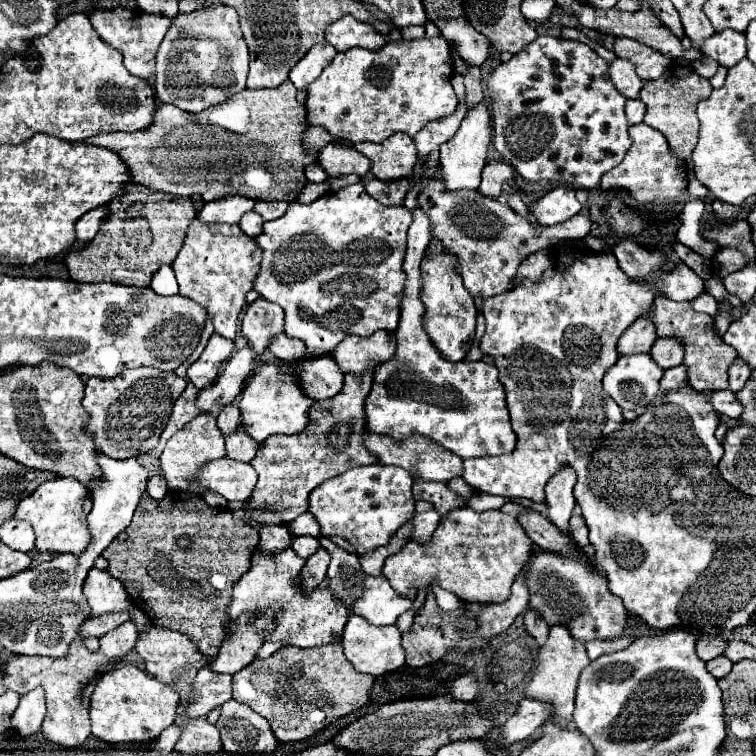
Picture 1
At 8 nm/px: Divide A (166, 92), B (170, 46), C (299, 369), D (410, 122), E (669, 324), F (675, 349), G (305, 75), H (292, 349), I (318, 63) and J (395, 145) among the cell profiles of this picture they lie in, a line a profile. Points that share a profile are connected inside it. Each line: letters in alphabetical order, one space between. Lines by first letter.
A B
C
D
E
F
G I
H
J

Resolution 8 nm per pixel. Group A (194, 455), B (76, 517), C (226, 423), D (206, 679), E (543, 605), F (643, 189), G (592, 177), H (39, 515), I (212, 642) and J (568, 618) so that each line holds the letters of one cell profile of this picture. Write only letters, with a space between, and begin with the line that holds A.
A
B H
C
D
E J
F
G
I

